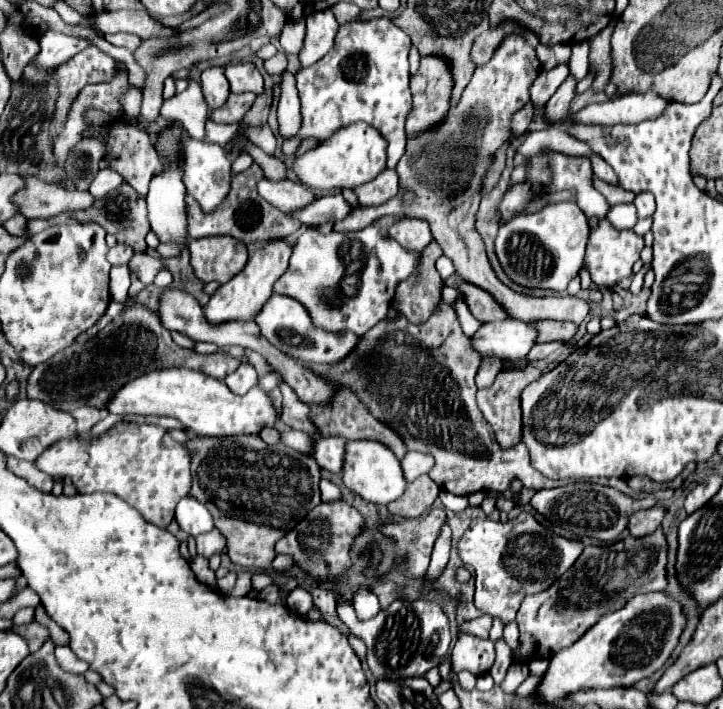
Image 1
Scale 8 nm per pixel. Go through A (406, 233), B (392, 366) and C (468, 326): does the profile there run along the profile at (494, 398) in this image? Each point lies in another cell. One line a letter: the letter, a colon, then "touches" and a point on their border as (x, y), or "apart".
A: apart
B: touches (490, 425)
C: apart

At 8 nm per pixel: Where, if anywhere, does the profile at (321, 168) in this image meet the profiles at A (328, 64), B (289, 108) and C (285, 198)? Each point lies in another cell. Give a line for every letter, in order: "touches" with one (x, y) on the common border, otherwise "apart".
A: touches (371, 127)
B: apart
C: touches (305, 184)

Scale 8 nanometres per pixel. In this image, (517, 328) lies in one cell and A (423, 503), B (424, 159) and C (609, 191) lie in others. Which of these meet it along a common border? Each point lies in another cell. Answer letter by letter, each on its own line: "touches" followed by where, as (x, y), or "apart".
A: apart
B: touches (520, 319)
C: apart

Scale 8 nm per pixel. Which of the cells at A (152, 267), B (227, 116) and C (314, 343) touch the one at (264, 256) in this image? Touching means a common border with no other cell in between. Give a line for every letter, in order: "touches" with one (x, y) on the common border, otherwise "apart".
A: apart
B: apart
C: touches (263, 306)

